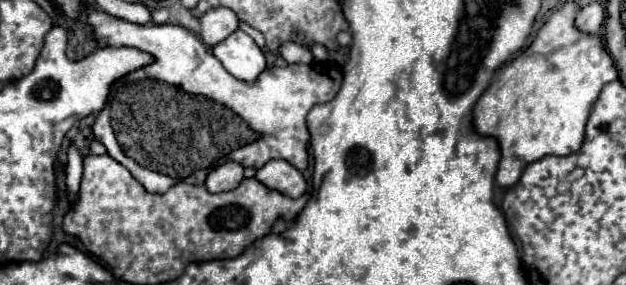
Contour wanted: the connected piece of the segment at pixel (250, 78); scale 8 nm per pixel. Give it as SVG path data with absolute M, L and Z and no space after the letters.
M236 30L224 42L216 44L212 48L212 54L222 62L222 66L234 78L244 80L248 84L256 82L258 76L262 74L262 70L266 70L264 52L242 30Z

